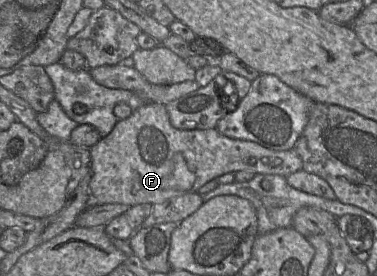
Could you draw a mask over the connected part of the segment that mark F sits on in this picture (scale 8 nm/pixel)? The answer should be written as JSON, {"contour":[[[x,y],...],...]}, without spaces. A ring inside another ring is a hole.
{"contour":[[[146,102],[139,108],[132,111],[132,114],[123,120],[118,120],[114,129],[105,137],[102,137],[98,143],[90,148],[91,162],[90,170],[92,177],[90,181],[91,190],[91,205],[103,205],[108,203],[119,203],[128,205],[129,207],[142,204],[150,203],[152,205],[162,203],[170,198],[177,197],[186,193],[198,192],[199,188],[211,179],[217,178],[225,173],[235,173],[237,171],[250,171],[254,174],[277,174],[287,178],[288,175],[302,169],[302,160],[294,149],[286,151],[273,151],[264,148],[258,143],[229,138],[221,134],[216,128],[202,129],[202,130],[181,130],[172,126],[169,114],[164,104],[155,102]]]}

